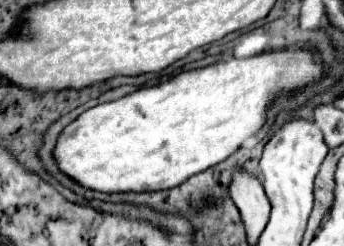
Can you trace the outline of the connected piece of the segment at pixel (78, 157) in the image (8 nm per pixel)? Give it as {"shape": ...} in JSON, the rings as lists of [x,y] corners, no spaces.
{"shape":[[[297,42],[285,48],[265,50],[249,58],[231,58],[203,68],[185,70],[167,82],[145,86],[119,100],[97,104],[73,120],[59,136],[55,158],[59,168],[79,184],[101,192],[143,192],[175,188],[189,176],[199,174],[239,150],[267,122],[269,108],[281,96],[293,96],[305,86],[325,78],[325,66],[315,56],[315,46]]]}

